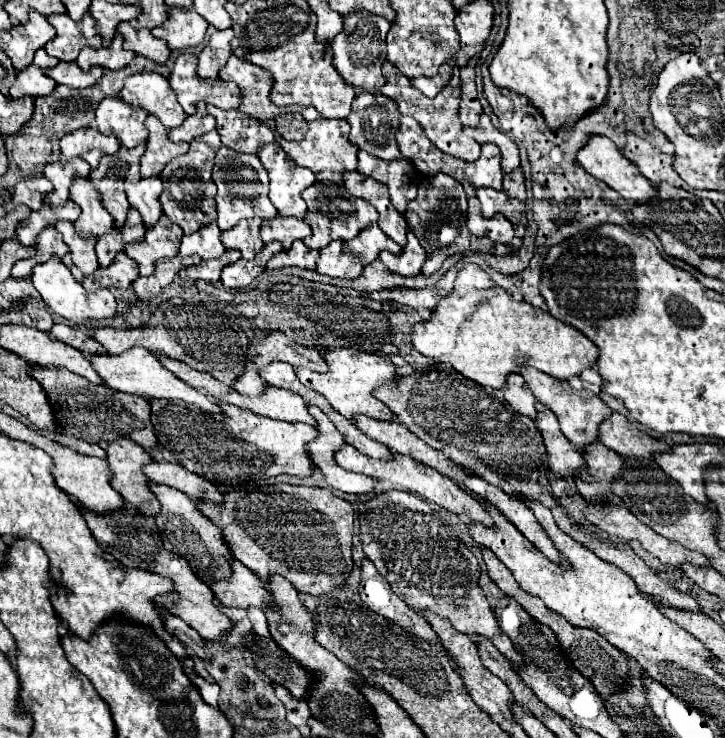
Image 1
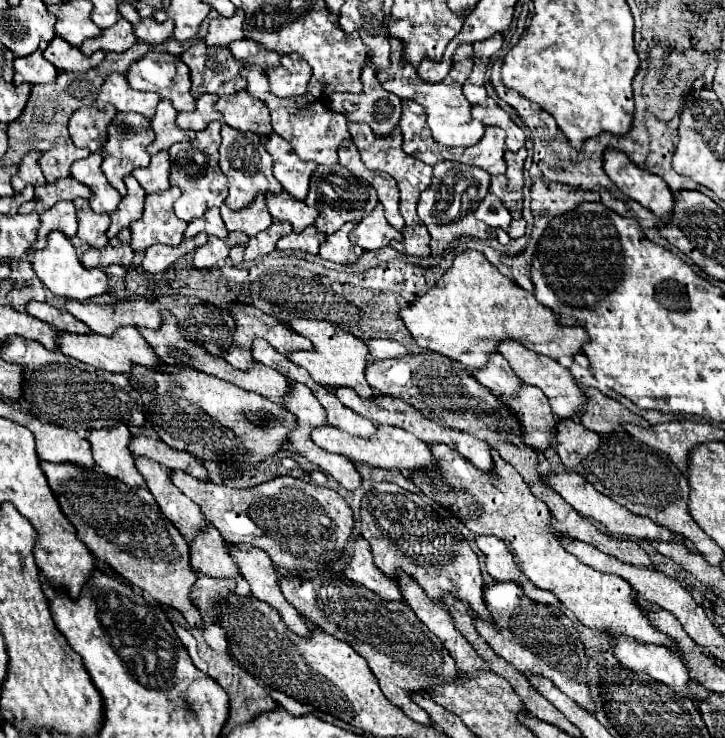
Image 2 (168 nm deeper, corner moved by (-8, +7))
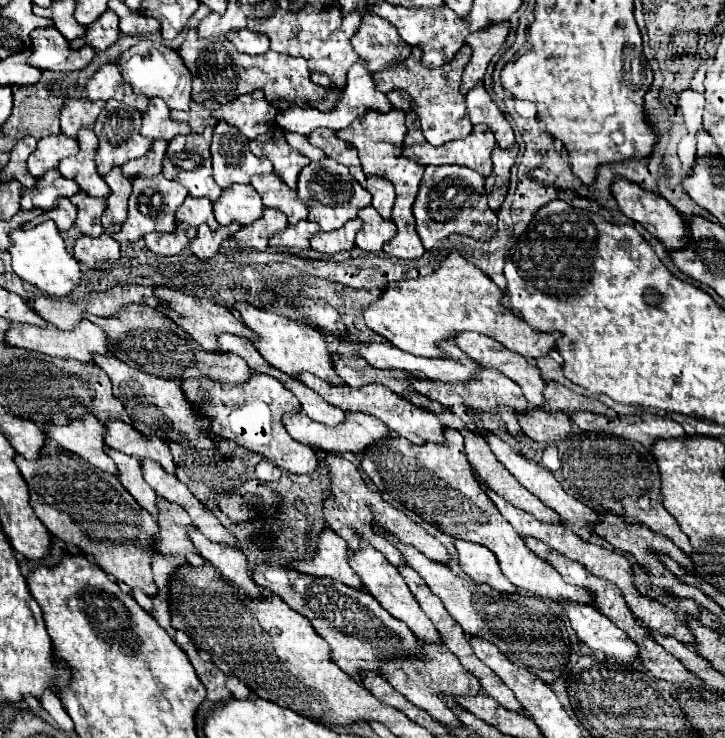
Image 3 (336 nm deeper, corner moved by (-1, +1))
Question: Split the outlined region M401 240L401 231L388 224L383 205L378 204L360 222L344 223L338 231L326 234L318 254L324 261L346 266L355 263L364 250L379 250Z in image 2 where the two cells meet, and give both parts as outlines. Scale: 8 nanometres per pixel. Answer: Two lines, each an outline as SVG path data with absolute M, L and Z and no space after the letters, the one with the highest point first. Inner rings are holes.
M378 204L350 231L350 240L366 251L373 251L389 245L390 242L400 242L402 233L388 224L383 205Z
M356 221L344 223L338 231L326 234L326 239L321 243L318 251L321 259L344 266L355 263L364 253L364 249L350 240L350 231L357 225Z

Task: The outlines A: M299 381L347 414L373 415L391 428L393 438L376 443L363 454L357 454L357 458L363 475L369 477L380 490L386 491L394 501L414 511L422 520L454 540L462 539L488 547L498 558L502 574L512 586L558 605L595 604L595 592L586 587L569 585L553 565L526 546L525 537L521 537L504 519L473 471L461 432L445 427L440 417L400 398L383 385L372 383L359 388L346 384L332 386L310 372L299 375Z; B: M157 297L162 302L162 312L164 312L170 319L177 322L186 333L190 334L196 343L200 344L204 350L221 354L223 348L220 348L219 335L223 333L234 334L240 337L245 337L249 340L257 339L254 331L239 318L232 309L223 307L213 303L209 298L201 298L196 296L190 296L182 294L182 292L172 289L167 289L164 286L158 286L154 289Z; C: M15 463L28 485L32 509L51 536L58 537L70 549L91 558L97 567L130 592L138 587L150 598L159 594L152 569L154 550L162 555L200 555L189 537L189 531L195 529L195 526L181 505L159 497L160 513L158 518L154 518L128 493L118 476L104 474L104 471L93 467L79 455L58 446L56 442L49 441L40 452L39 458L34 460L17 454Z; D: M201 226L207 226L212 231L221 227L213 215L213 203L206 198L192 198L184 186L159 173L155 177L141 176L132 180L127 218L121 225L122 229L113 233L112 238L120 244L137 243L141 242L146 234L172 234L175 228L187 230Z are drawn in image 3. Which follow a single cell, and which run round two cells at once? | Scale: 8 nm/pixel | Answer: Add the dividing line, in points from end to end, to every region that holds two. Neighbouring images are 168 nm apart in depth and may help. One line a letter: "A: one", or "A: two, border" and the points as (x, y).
A: two, border (447, 428), (444, 431), (444, 445), (430, 441), (416, 444), (399, 435), (394, 436)
B: one
C: two, border (157, 518), (156, 522), (159, 526), (159, 532), (154, 539), (155, 549)
D: two, border (188, 196), (175, 209), (175, 227)

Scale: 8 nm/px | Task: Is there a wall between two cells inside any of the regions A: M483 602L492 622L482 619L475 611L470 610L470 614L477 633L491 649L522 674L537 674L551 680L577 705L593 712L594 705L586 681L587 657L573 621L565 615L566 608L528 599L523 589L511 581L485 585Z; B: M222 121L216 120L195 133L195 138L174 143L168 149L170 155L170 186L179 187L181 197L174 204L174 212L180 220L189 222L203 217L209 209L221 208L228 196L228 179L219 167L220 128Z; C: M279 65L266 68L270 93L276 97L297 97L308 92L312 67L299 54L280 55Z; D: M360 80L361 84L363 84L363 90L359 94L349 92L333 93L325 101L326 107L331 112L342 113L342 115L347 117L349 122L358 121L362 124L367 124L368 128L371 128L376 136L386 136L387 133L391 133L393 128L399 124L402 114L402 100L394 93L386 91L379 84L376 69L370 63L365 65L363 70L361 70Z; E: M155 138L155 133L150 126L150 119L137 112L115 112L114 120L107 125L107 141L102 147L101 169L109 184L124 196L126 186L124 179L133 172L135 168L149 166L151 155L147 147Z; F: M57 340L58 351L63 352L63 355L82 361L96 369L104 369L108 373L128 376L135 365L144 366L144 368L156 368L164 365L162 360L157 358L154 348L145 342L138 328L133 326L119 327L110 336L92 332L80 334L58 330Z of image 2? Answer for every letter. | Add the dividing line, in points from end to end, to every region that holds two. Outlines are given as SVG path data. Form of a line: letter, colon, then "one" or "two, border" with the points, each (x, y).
A: one
B: one
C: one
D: one
E: one
F: one

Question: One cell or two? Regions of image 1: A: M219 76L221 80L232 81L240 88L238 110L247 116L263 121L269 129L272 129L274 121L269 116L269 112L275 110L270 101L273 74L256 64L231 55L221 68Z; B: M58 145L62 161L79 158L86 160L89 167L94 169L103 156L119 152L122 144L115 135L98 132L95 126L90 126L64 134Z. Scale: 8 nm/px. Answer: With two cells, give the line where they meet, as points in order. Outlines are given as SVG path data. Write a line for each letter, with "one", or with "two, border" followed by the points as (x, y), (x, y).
A: one
B: one

